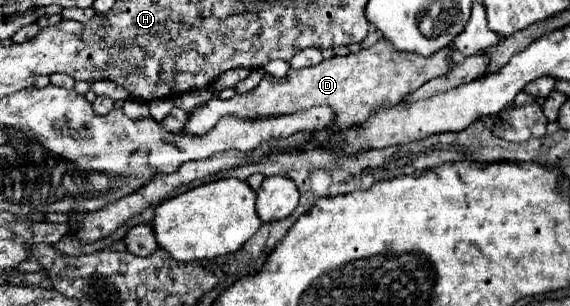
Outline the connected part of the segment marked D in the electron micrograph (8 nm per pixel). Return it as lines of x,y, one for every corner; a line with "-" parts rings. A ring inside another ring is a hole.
381,38
373,46
359,50
359,54
347,56
333,56
323,60
317,66
309,66
303,70
289,70
285,78
275,78
265,74
263,80
255,90
249,94
235,94
229,100
213,98
209,104
195,108
189,114
189,122
183,132
207,132
211,130
223,116
235,114
245,118
257,116
279,116
279,114
293,114
313,106
331,106
337,112
339,128
349,128
349,124
357,124
365,120
373,110
381,104
397,104
417,88
421,88
431,78
437,78
451,70
451,54
453,48
441,48
429,58
423,58
415,52
399,52
391,40

